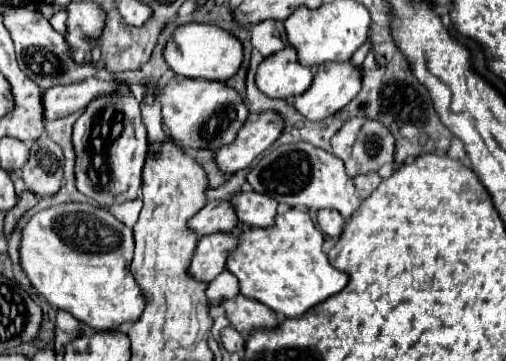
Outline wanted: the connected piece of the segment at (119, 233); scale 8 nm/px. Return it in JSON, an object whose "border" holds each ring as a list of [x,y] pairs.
{"border":[[[64,202],[36,212],[22,228],[20,266],[38,294],[54,308],[70,312],[94,330],[120,328],[144,312],[142,290],[132,278],[132,230],[108,210],[82,202]]]}

